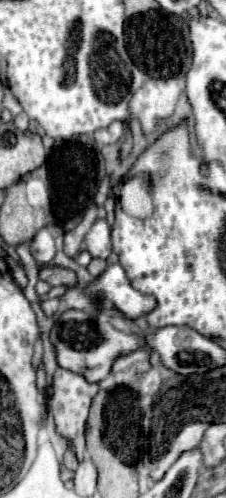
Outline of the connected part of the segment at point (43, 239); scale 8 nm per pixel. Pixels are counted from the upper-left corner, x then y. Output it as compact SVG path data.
M42 228L34 240L30 242L30 250L32 256L36 258L36 262L40 264L50 264L54 254L56 254L56 246L54 246L54 234L48 228Z

